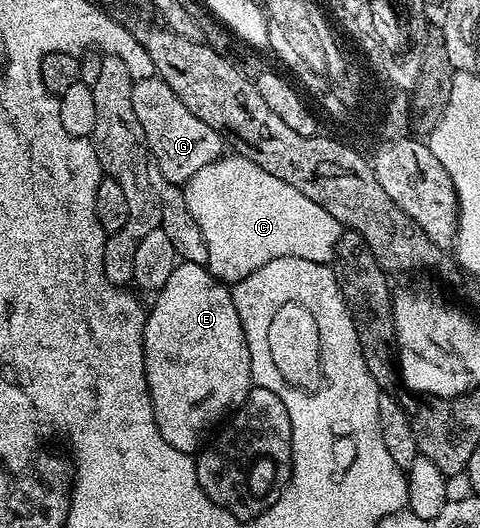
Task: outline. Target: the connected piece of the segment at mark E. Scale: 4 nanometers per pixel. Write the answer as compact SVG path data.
M179 262L172 277L168 277L153 299L154 304L149 304L146 313L142 348L154 420L168 445L194 453L199 450L198 442L205 437L206 430L217 419L225 420L228 413L237 411L248 397L252 386L248 341L236 313L231 288L206 270L203 264Z

